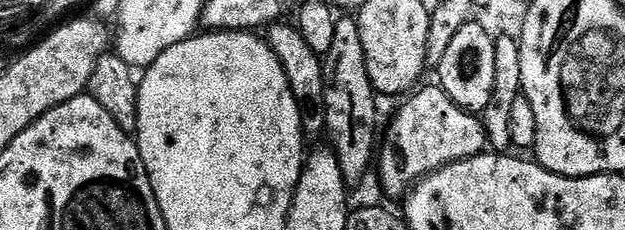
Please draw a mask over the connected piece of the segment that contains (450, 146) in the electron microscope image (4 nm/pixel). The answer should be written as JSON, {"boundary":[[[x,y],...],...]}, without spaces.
{"boundary":[[[440,85],[425,86],[411,93],[395,112],[386,130],[386,139],[381,139],[376,154],[378,182],[390,198],[405,199],[426,175],[453,162],[474,158],[488,146],[483,119],[477,113],[459,107]]]}

